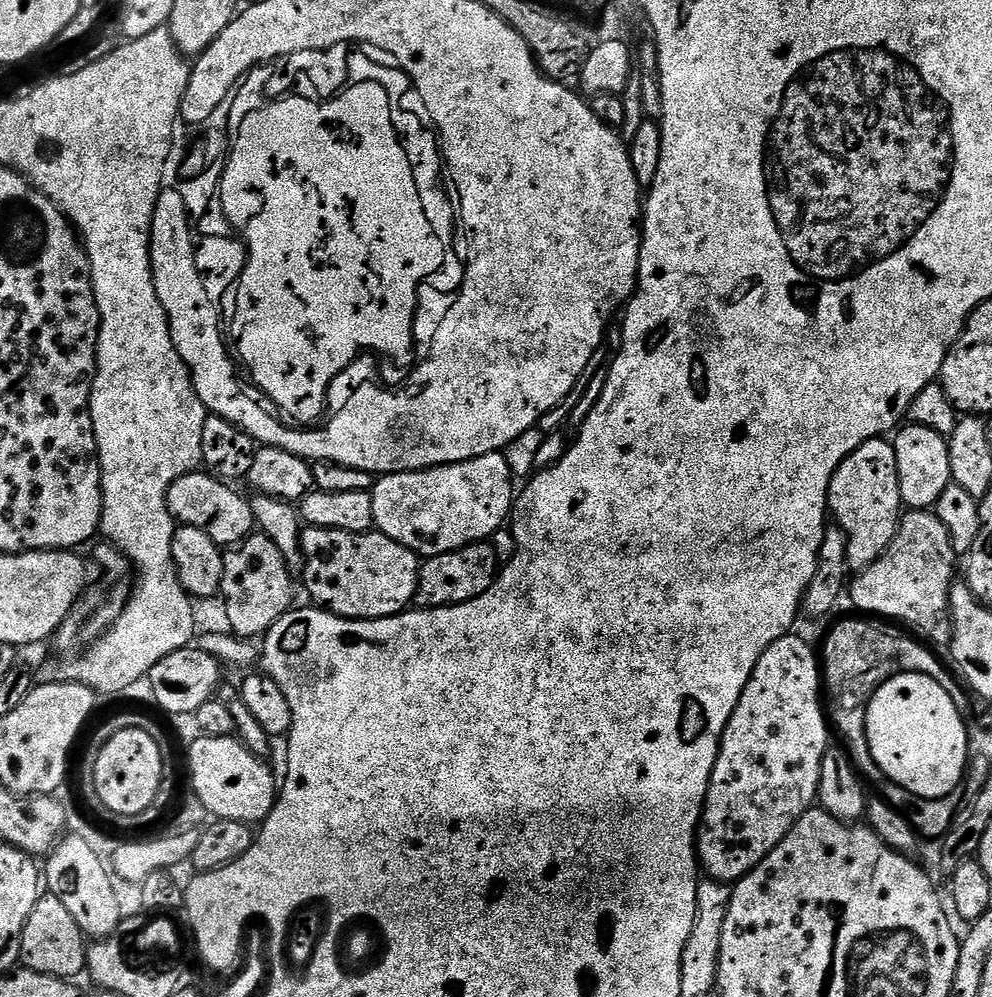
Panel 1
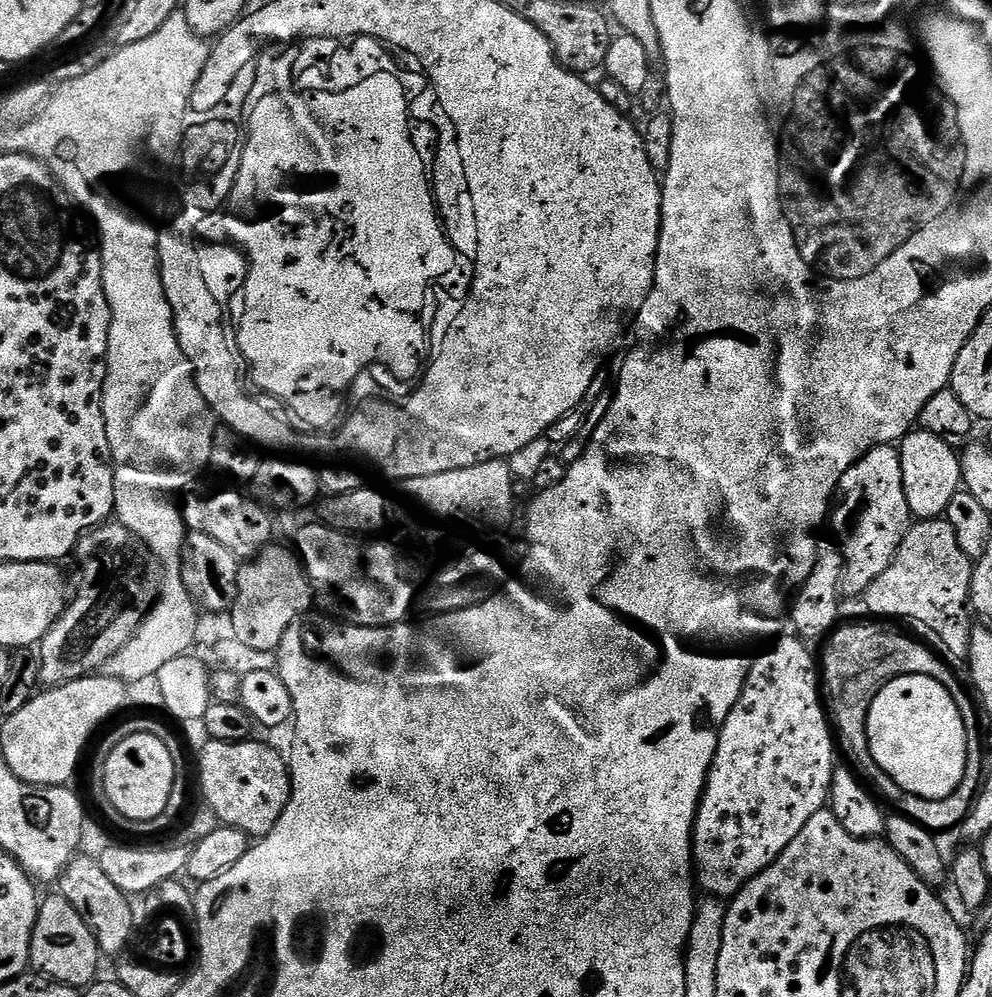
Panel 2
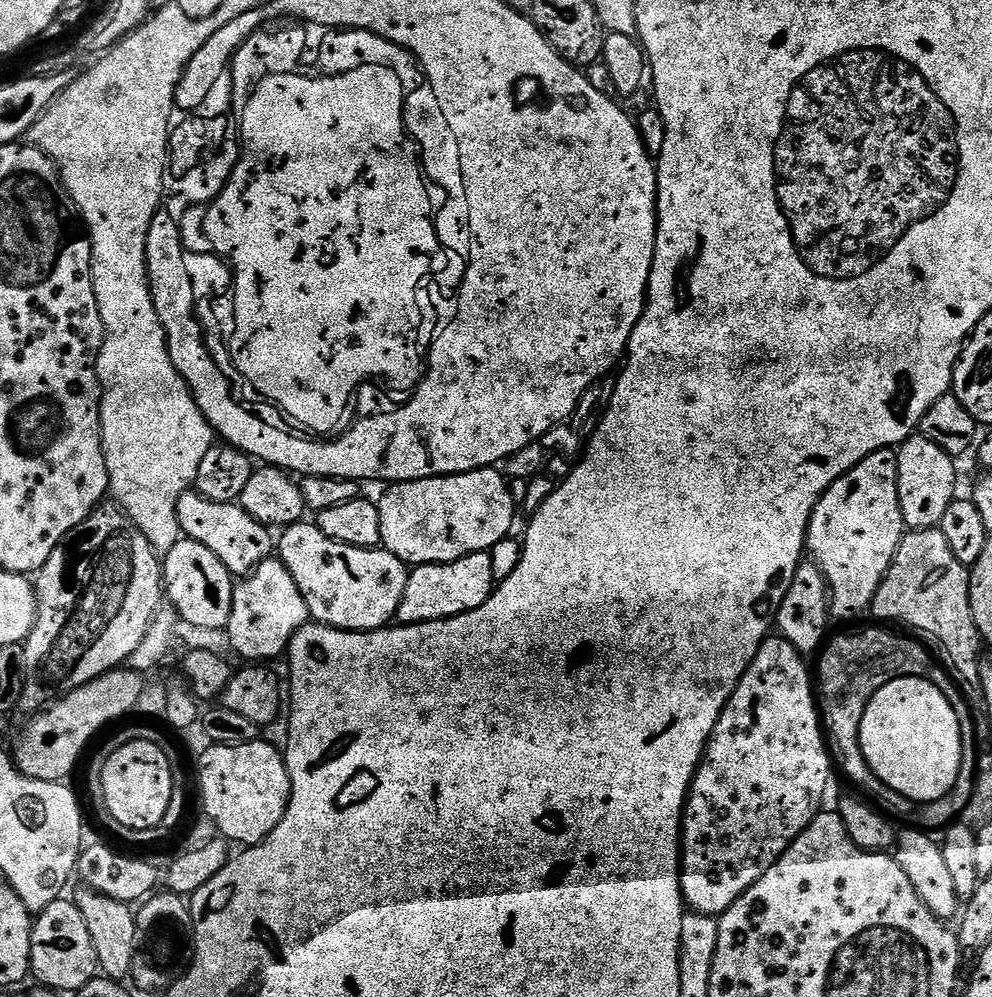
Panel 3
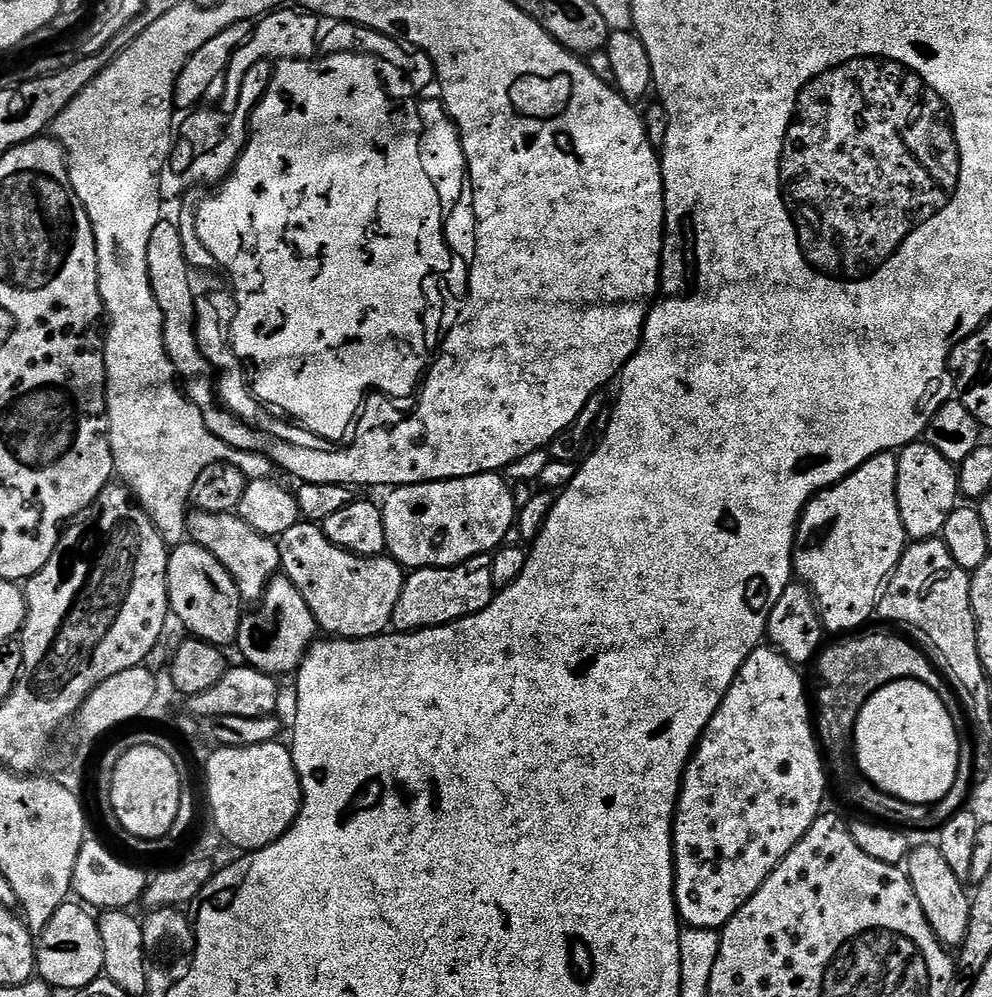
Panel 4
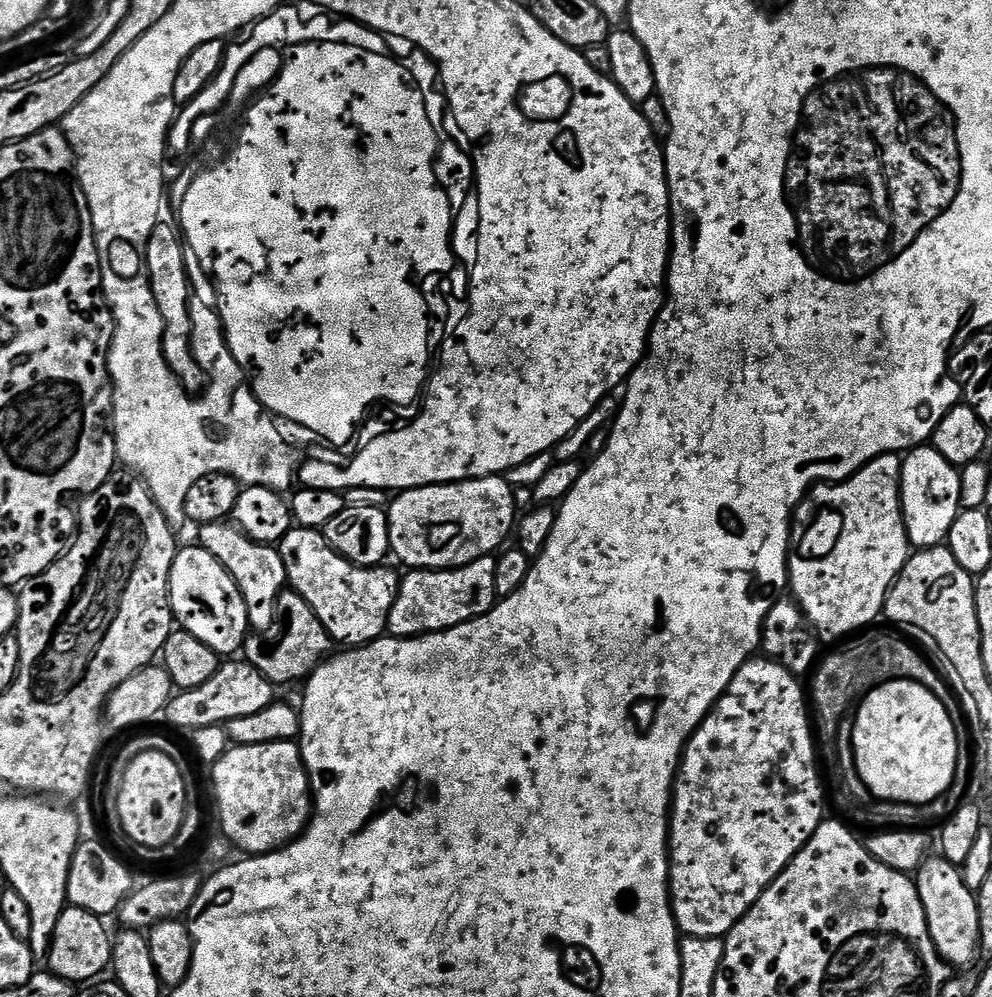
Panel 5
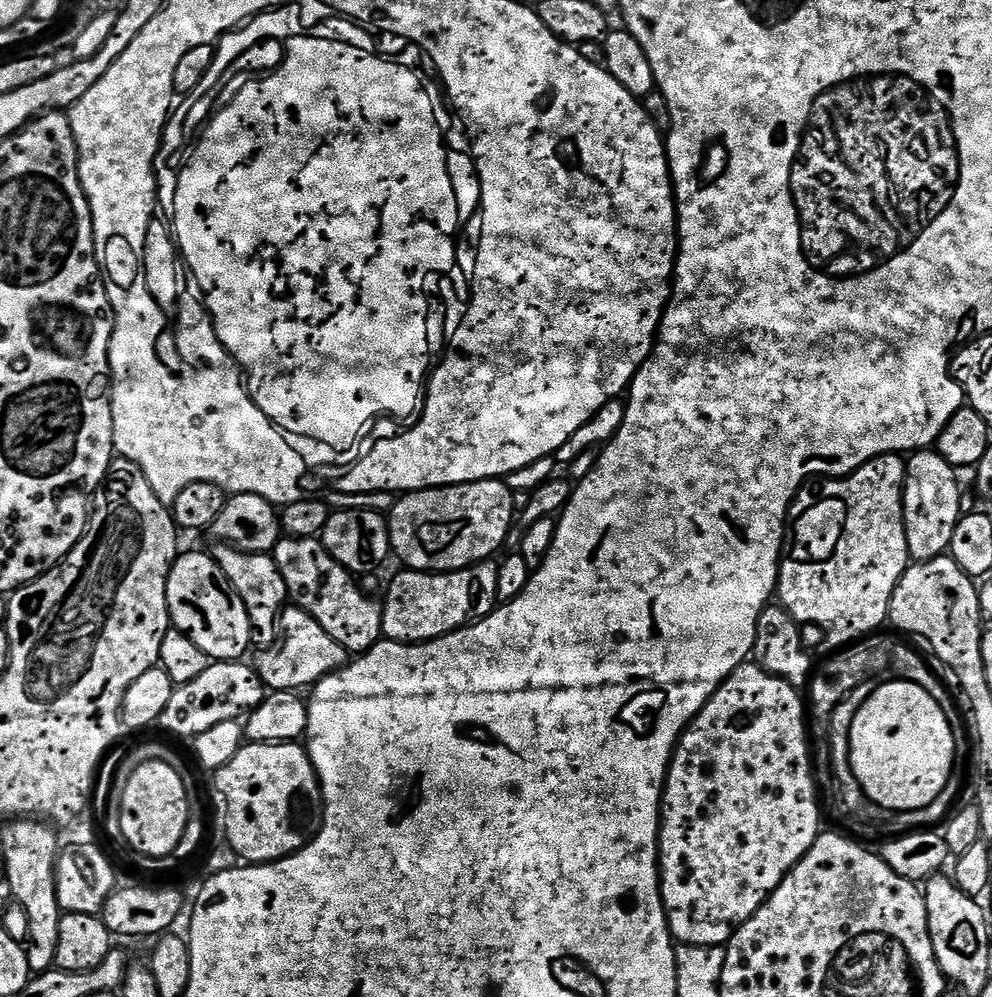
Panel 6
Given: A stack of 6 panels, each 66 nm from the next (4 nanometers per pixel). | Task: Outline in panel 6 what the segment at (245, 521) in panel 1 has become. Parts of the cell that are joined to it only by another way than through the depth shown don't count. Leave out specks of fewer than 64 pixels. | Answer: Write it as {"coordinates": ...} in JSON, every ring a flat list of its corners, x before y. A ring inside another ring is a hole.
{"coordinates":[[217,543,216,549,211,549,211,556,218,562,222,574,230,578,234,590,242,598,246,606,246,614,252,623,253,633,261,645,268,646,277,639,280,626,280,613,289,603,288,587,278,570,275,559,263,552,240,552,230,544]]}

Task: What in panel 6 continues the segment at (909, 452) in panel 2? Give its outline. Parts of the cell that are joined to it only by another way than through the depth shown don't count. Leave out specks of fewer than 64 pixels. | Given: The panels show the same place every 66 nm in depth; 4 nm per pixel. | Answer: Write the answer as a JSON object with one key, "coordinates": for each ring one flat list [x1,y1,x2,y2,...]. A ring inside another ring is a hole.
{"coordinates":[[921,450,907,457,904,473,904,529,908,554,913,561,933,560,951,549,954,530,962,515,959,510,962,487,956,481,956,476,957,469,947,464,935,450]]}

